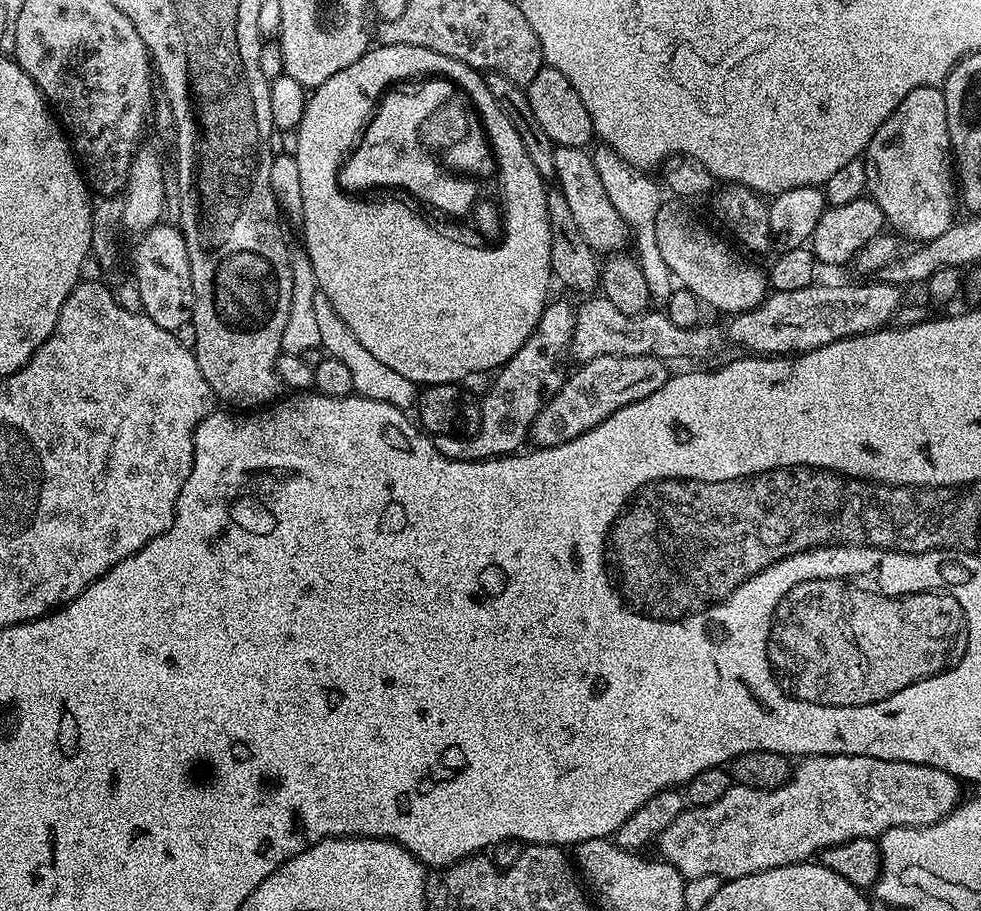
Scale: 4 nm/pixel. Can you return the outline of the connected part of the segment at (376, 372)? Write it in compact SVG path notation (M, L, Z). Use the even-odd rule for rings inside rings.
M317 289L314 294L314 314L317 315L318 330L321 332L321 347L323 351L340 362L346 363L350 374L353 377L355 393L359 396L370 398L372 401L382 401L405 410L411 409L418 398L418 386L408 378L403 378L402 374L383 365L374 354L367 350L354 334L350 333L349 327L342 322L337 312L333 309L326 294Z

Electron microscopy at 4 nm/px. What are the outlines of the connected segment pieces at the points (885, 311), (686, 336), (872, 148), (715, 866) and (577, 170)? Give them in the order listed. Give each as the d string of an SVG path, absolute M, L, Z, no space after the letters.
M872 278L869 284L820 284L814 282L802 290L772 292L765 296L758 307L745 312L737 312L728 324L728 336L736 344L741 344L752 354L765 356L791 356L818 350L830 342L845 340L851 336L861 336L867 332L878 332L887 328L897 319L897 312L905 303L901 285L888 284L885 280Z
M603 294L593 295L576 308L576 328L572 332L570 356L576 362L603 356L656 356L665 362L700 360L716 348L720 332L716 328L683 328L670 322L667 311L649 310L642 314L622 314Z
M939 87L910 90L910 94L906 94L906 98L892 109L890 118L878 126L874 138L870 138L868 143L866 178L867 195L883 210L887 223L891 227L893 224L901 237L909 236L916 240L912 242L923 242L946 234L958 216L958 180L954 175L952 143L946 122L946 98Z
M805 756L793 767L791 780L788 780L782 786L771 788L768 792L733 783L732 788L726 790L726 794L722 794L722 798L718 798L718 802L714 802L711 806L702 806L701 808L685 807L684 812L678 814L678 818L674 818L674 822L670 822L670 826L666 826L666 830L662 830L658 841L658 847L660 847L661 852L659 855L669 864L673 864L680 871L681 875L688 880L706 878L707 876L718 876L721 881L742 878L746 874L758 874L762 870L774 870L778 866L803 864L819 857L820 853L827 850L830 846L838 846L842 842L850 842L854 838L876 840L883 836L886 830L891 828L925 828L930 826L934 822L946 818L954 811L956 805L962 799L960 788L962 788L961 781L957 780L955 776L938 770L934 766L922 766L921 764L911 764L910 762L894 762L893 760L870 758L869 756Z
M557 147L554 154L554 166L556 167L555 179L566 194L566 203L569 204L574 219L578 221L578 227L582 229L582 238L590 242L590 246L597 254L620 254L629 247L630 233L622 215L614 210L610 204L609 195L602 186L595 169L591 155L583 148Z

